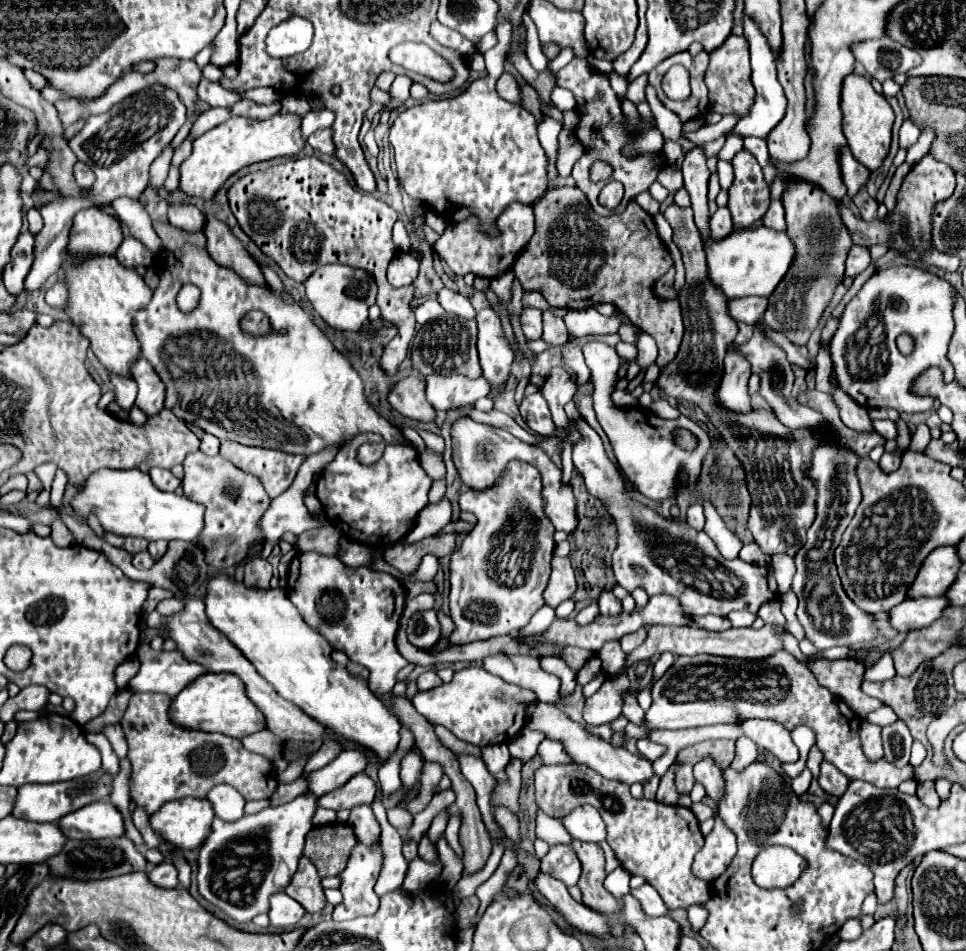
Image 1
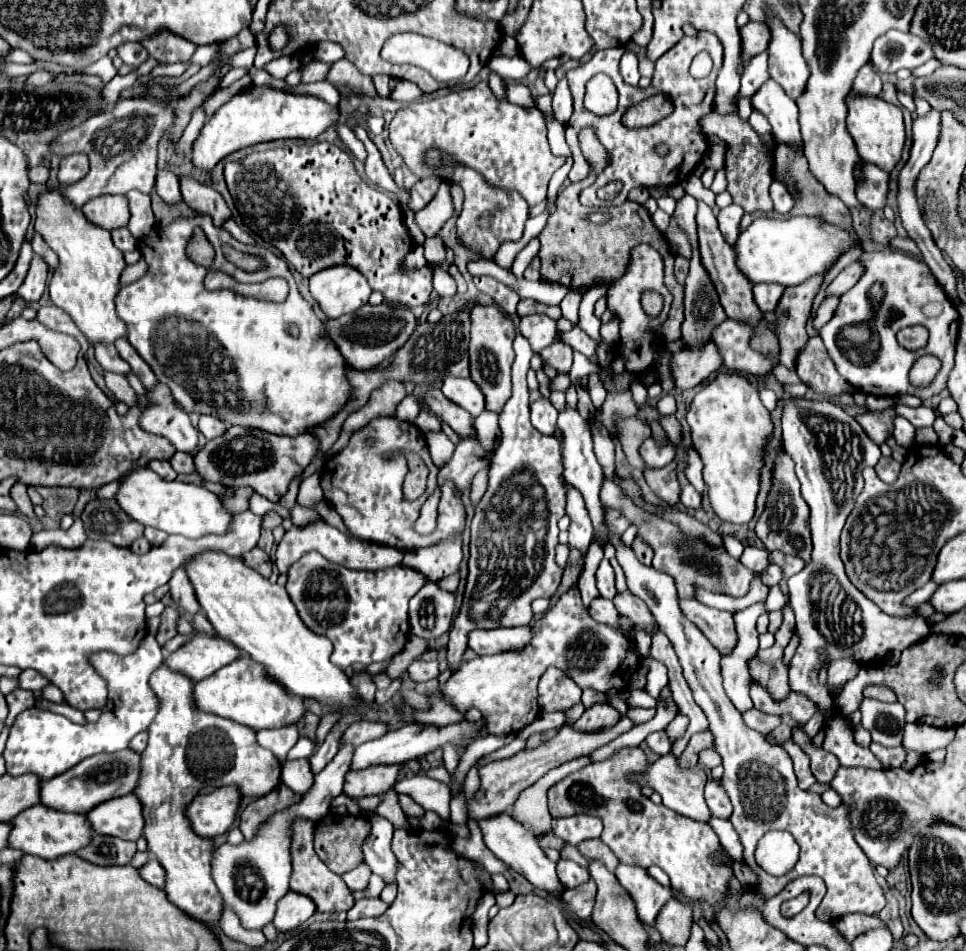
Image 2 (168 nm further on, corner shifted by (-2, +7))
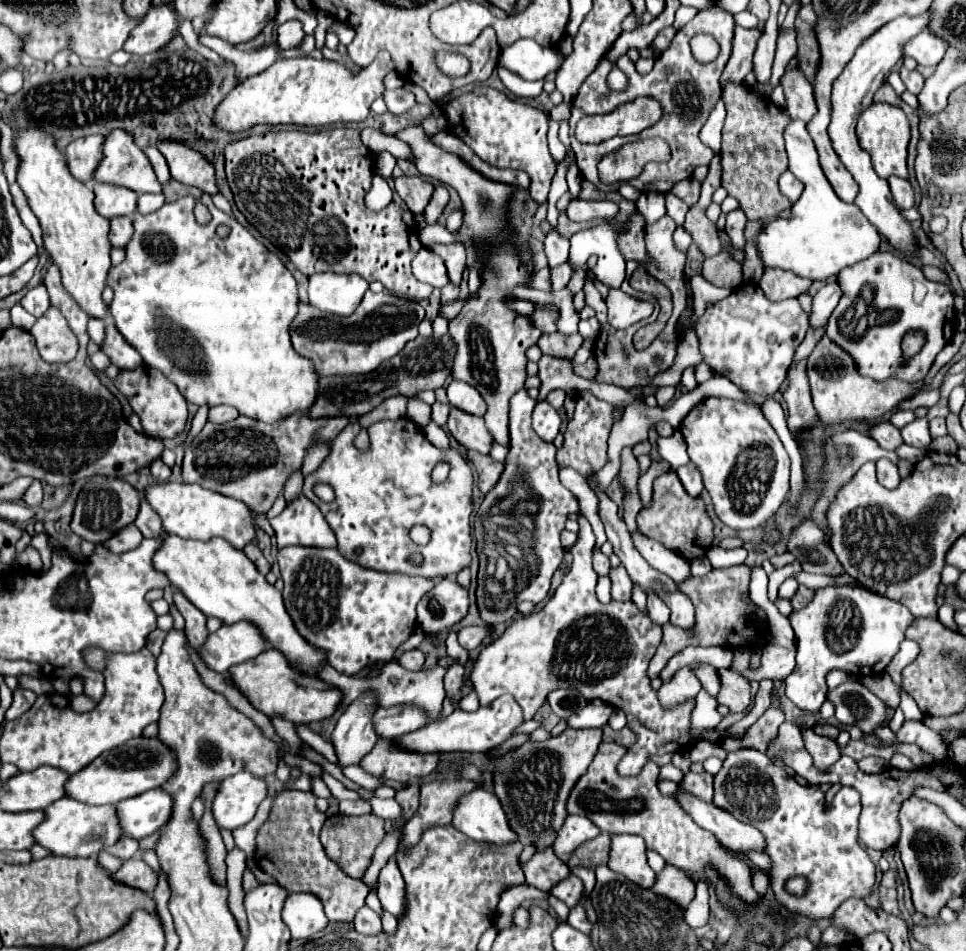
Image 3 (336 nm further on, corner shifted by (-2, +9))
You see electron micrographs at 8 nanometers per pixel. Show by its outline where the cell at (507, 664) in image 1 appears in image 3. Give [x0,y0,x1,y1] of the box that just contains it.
[458,625,494,651]

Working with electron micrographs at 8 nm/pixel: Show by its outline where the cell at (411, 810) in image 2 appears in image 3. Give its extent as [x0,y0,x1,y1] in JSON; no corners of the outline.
[396,783,420,819]

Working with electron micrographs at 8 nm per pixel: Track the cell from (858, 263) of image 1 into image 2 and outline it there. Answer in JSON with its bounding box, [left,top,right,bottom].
[826,261,864,297]

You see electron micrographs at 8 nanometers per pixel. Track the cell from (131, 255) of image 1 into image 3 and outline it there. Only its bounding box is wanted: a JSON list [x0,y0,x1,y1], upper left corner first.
[110,217,134,249]

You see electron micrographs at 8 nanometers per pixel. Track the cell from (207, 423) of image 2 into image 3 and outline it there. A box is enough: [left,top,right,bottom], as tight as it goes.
[208,405,238,423]

